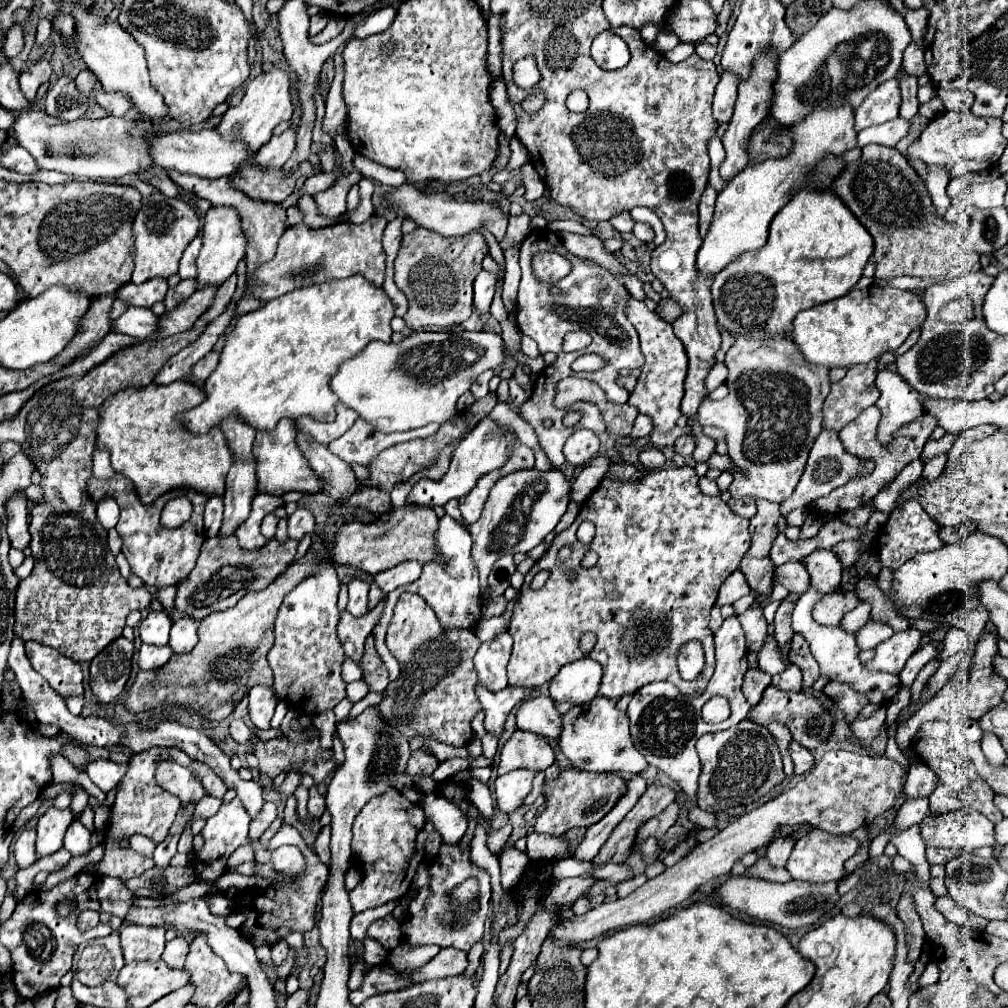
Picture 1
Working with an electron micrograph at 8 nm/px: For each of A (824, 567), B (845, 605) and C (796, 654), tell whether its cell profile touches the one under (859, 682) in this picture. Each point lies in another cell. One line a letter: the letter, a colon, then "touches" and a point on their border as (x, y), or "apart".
A: touches (816, 589)
B: touches (817, 621)
C: touches (810, 651)

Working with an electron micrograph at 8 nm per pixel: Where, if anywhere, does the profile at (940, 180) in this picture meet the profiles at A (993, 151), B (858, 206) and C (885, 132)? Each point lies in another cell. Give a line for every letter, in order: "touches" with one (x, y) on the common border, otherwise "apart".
A: touches (938, 166)
B: touches (931, 199)
C: apart

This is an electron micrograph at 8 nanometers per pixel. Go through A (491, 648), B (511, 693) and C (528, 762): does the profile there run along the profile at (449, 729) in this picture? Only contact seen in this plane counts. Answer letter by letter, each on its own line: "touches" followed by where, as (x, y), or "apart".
A: touches (474, 664)
B: touches (477, 696)
C: apart

